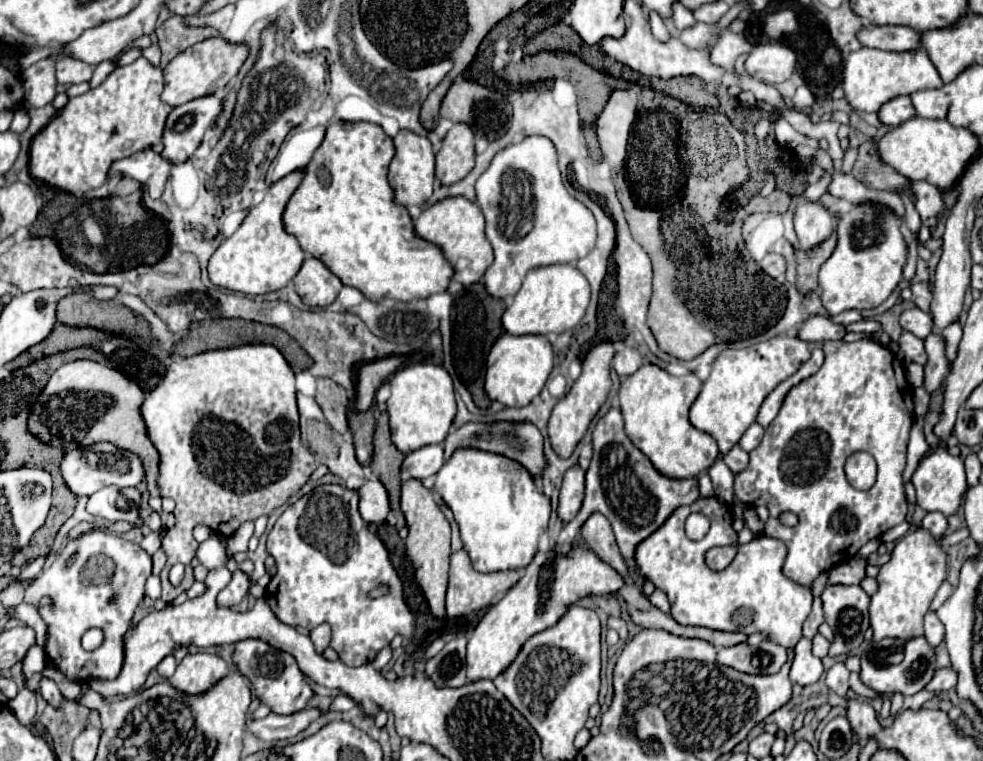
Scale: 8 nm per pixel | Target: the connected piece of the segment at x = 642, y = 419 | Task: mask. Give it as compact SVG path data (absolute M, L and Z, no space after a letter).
M655 363L641 365L633 375L625 377L619 389L621 413L625 417L625 433L641 449L657 471L667 477L695 477L717 459L717 443L709 433L695 429L689 421L689 407L701 391L695 373L675 377Z

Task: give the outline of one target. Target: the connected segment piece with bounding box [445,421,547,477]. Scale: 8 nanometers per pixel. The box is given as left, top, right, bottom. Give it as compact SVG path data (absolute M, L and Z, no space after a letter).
M497 421L497 423L465 423L461 427L453 427L445 439L445 459L449 459L457 449L471 447L489 453L497 453L509 457L523 465L533 477L541 477L547 469L547 457L543 451L543 435L541 431L529 421Z

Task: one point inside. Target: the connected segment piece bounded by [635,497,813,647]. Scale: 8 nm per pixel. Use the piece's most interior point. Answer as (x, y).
(752, 594)

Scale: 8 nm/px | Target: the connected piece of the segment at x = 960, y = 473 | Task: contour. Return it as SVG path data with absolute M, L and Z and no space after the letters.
M931 409L925 417L925 435L927 435L927 441L931 445L937 447L937 451L929 457L925 457L919 465L919 469L915 471L911 483L915 487L915 497L917 497L917 505L921 509L933 509L933 511L939 511L943 515L955 515L961 507L961 501L963 501L963 495L967 493L967 483L965 483L965 467L963 467L963 461L959 457L951 457L947 451L945 451L945 441L941 441L939 437L933 435L933 425L939 421L939 413L935 409Z

